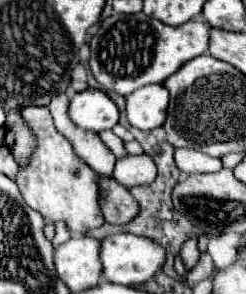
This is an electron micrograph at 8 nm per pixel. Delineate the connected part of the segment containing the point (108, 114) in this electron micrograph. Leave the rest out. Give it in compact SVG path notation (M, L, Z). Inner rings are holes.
M84 89L70 101L70 119L82 129L100 133L118 123L118 107L104 91Z

